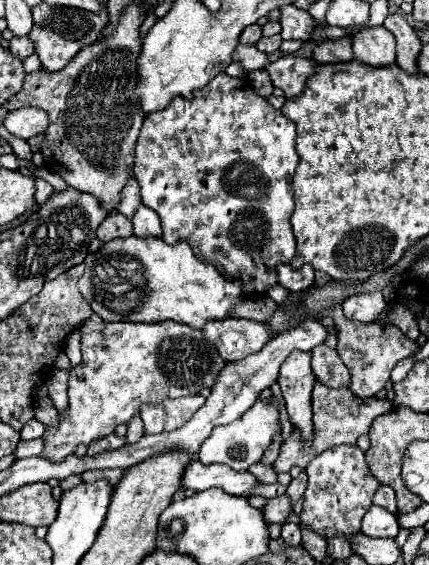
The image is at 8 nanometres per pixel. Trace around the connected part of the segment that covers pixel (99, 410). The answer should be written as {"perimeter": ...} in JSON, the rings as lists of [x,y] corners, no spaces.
{"perimeter":[[[90,315],[80,327],[80,343],[82,343],[82,363],[70,369],[68,379],[68,409],[60,413],[58,427],[46,429],[44,433],[44,451],[42,457],[60,463],[68,455],[74,455],[78,445],[90,445],[98,437],[106,437],[114,433],[118,425],[128,425],[134,415],[140,413],[142,403],[158,405],[166,399],[176,399],[184,395],[198,395],[202,389],[210,389],[218,373],[224,369],[226,361],[216,347],[212,347],[202,331],[190,329],[186,325],[174,325],[174,321],[166,321],[166,325],[130,325],[130,323],[108,323],[98,315]]]}

